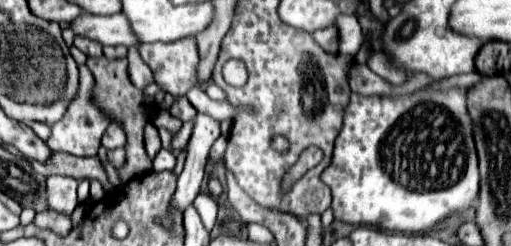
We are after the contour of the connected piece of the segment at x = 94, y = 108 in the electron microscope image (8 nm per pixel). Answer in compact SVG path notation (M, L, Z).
M80 65L78 69L80 69L80 91L78 91L78 97L68 107L68 113L64 115L64 119L52 125L52 137L46 141L46 145L53 152L70 153L70 155L76 155L76 157L92 157L92 155L98 153L100 139L102 139L106 127L110 125L110 117L92 99L94 77L92 77L90 69L86 65Z

